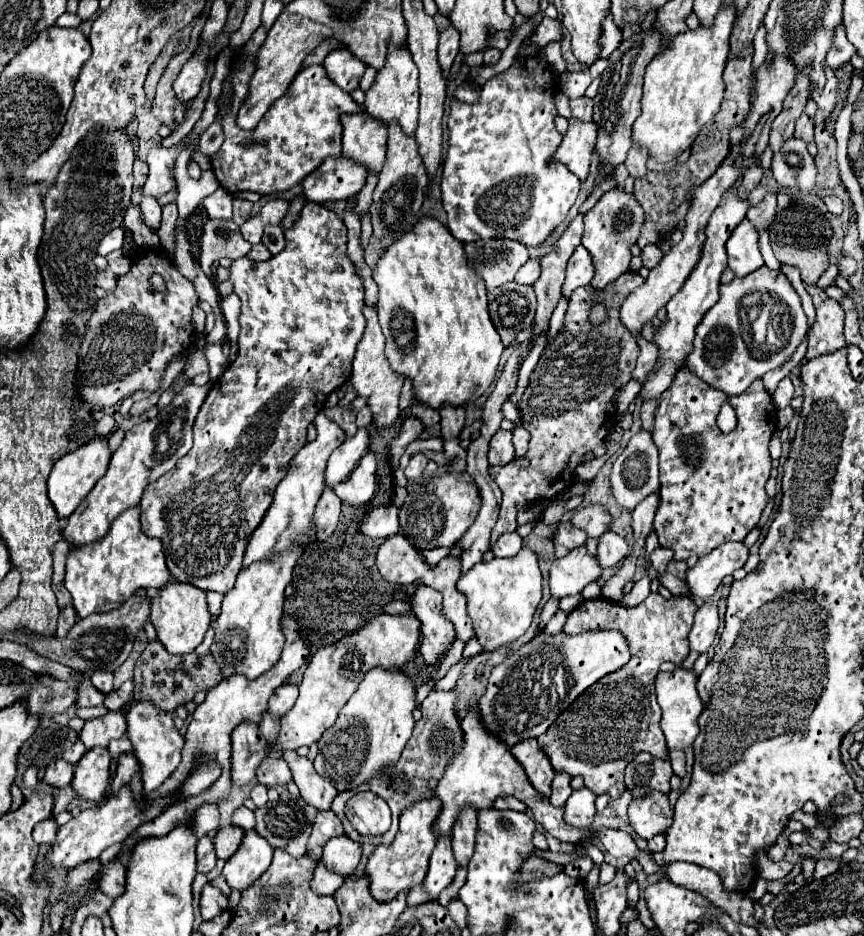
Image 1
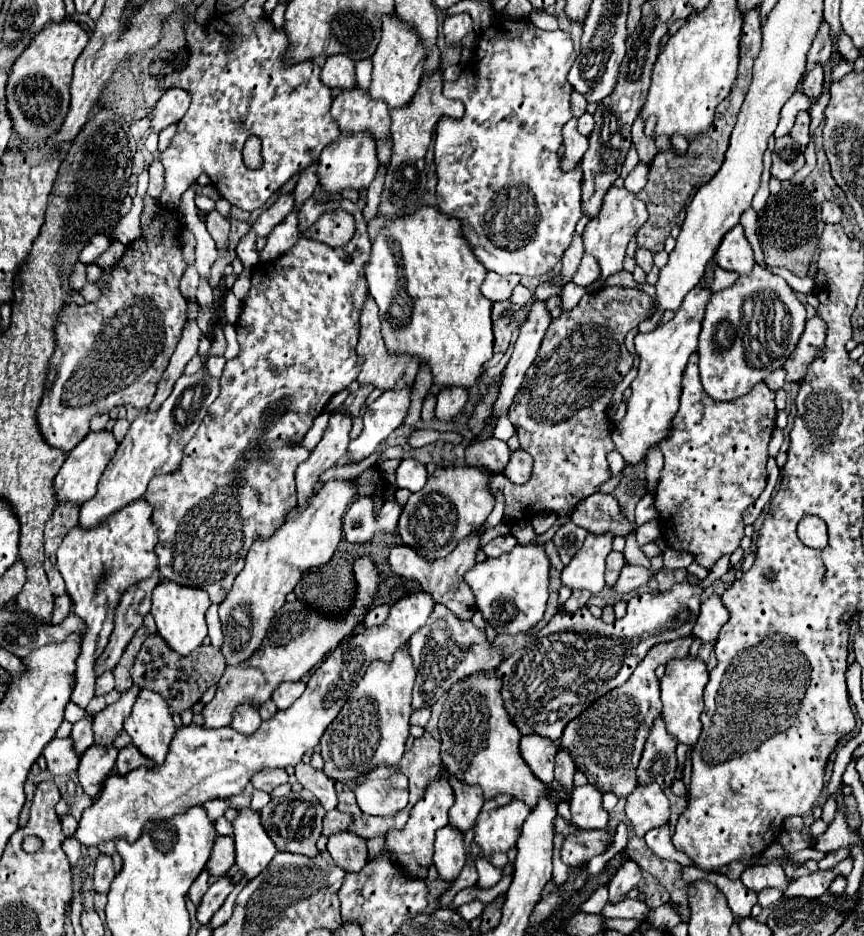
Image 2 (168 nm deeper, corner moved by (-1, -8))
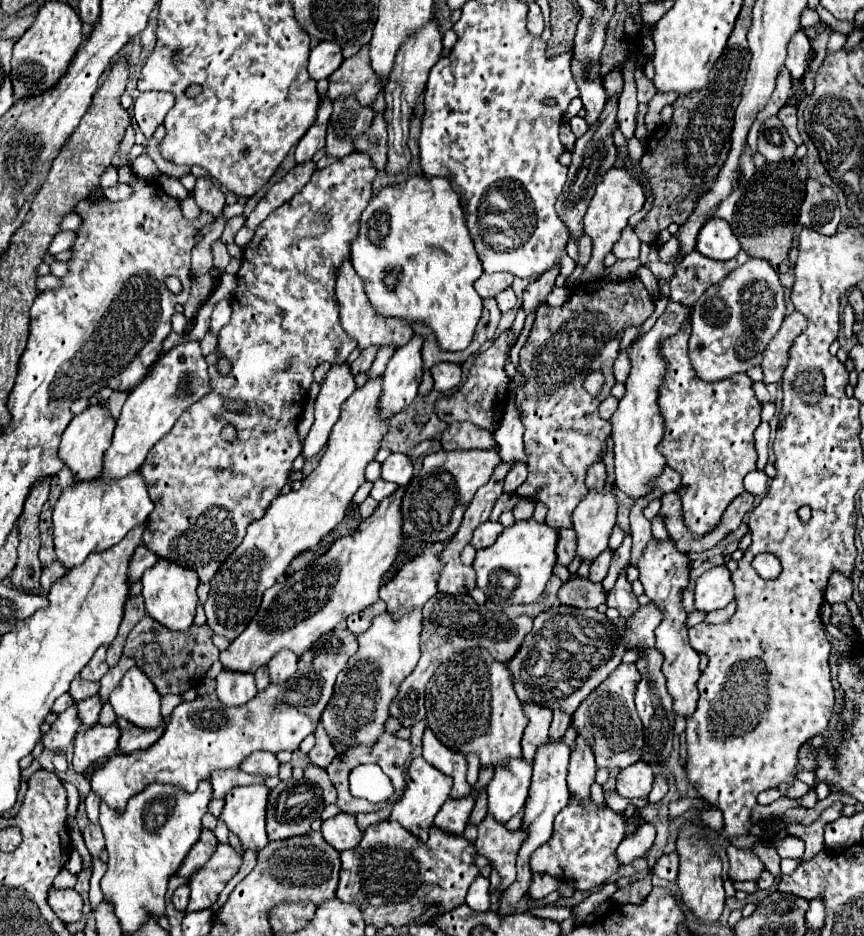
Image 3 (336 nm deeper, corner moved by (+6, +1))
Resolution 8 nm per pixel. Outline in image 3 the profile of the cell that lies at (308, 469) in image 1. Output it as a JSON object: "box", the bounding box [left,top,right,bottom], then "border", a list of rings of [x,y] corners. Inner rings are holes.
{"box":[302,362,356,458],"border":[[[348,362],[332,364],[324,382],[320,384],[320,394],[316,396],[316,402],[314,402],[316,420],[310,434],[304,440],[304,450],[302,450],[304,458],[318,454],[326,446],[328,436],[334,424],[338,422],[340,408],[354,390],[356,390],[356,382],[350,372],[350,364]]]}

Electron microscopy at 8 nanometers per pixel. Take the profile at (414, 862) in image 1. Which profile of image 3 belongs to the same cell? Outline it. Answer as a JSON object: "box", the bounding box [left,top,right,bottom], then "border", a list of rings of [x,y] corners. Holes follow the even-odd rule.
{"box":[390,756,452,842],"border":[[[418,756],[418,758],[412,760],[412,764],[408,768],[406,792],[396,802],[390,818],[398,820],[408,832],[412,832],[416,838],[420,838],[424,842],[424,840],[428,840],[428,830],[430,830],[430,826],[434,822],[434,816],[438,814],[438,810],[442,808],[442,804],[450,796],[450,788],[452,788],[452,778],[438,772],[432,764],[428,764],[422,756]]]}

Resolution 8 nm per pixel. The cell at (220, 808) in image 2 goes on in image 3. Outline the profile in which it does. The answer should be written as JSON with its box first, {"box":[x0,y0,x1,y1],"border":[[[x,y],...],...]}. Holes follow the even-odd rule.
{"box":[210,770,266,798],"border":[[[220,770],[220,772],[214,772],[210,776],[210,782],[214,786],[214,798],[224,798],[234,786],[242,786],[242,784],[258,784],[258,782],[264,782],[266,778],[264,776],[254,776],[252,774],[246,774],[242,770]]]}

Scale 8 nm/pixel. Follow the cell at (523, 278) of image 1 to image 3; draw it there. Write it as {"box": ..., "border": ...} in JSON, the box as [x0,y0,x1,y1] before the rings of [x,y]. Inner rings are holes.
{"box":[496,288,516,312],"border":[[[506,288],[504,292],[500,292],[500,294],[496,296],[496,302],[498,302],[498,308],[500,308],[502,312],[512,310],[512,308],[516,306],[516,294],[514,294],[514,290],[512,290],[512,288]]]}

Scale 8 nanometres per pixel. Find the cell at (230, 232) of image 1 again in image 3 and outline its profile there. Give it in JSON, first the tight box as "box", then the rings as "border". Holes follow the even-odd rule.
{"box":[192,178,224,216],"border":[[[198,178],[192,196],[196,200],[196,204],[204,210],[210,212],[212,216],[220,214],[224,208],[224,192],[220,188],[214,188],[210,178]]]}

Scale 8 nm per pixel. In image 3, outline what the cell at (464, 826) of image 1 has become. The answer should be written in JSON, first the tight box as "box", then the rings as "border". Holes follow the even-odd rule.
{"box":[422,728,470,798],"border":[[[430,728],[424,730],[424,738],[422,738],[422,756],[440,772],[448,774],[454,778],[454,786],[452,786],[452,798],[462,798],[466,794],[470,794],[470,784],[466,782],[466,758],[458,752],[452,752],[450,748],[446,748],[434,734]]]}

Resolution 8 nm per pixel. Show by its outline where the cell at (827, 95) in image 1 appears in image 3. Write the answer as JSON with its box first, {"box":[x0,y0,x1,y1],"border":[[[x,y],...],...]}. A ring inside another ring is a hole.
{"box":[786,32,810,80],"border":[[[796,32],[788,42],[788,58],[786,68],[790,70],[794,80],[800,80],[810,62],[810,40],[804,32]]]}

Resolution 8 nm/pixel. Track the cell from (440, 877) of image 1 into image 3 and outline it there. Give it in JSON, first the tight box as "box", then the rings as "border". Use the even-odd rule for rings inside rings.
{"box":[434,794,474,834],"border":[[[468,794],[460,800],[456,798],[448,798],[440,812],[434,818],[434,826],[446,830],[446,832],[454,832],[454,834],[462,834],[466,828],[466,822],[470,818],[470,812],[474,808],[474,798]]]}

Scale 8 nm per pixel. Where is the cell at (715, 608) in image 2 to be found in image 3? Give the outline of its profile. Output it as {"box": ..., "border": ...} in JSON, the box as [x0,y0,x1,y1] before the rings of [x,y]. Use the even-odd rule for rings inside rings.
{"box":[696,564,734,612],"border":[[[726,564],[714,566],[696,580],[696,608],[712,612],[734,600],[732,574]]]}

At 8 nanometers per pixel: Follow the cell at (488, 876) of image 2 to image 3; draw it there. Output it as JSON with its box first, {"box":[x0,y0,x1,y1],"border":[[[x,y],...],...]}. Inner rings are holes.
{"box":[488,758,532,822],"border":[[[524,758],[506,762],[494,768],[494,778],[488,784],[488,812],[500,822],[508,822],[524,806],[532,778],[532,762]]]}

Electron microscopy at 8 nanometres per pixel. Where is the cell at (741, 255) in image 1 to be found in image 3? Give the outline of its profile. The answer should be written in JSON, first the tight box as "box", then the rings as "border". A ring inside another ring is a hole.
{"box":[696,218,740,260],"border":[[[710,218],[698,232],[696,250],[712,260],[730,260],[740,252],[740,244],[726,220]]]}

